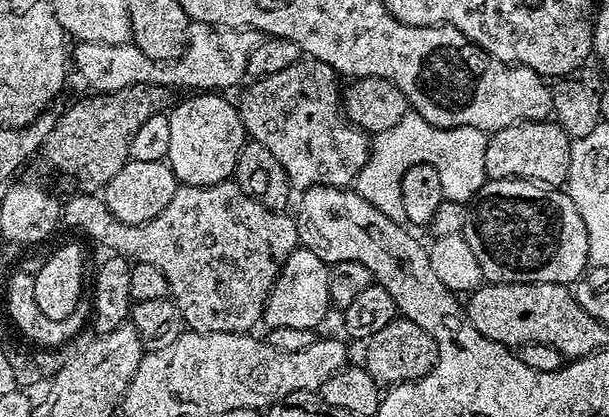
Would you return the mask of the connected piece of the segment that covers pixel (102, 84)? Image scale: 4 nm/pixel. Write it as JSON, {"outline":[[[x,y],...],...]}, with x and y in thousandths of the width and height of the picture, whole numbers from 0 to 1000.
{"outline":[[[317,53],[310,67],[310,103],[302,125],[282,149],[256,149],[241,134],[227,110],[212,101],[202,106],[156,106],[154,101],[126,101],[117,120],[117,149],[126,156],[126,177],[148,209],[148,218],[161,225],[181,225],[202,211],[215,211],[222,201],[248,201],[250,206],[300,206],[307,221],[369,221],[374,206],[388,201],[394,187],[404,185],[406,144],[412,144],[412,125],[425,115],[432,84],[425,72],[383,72],[376,62],[343,62],[338,53]]]}

